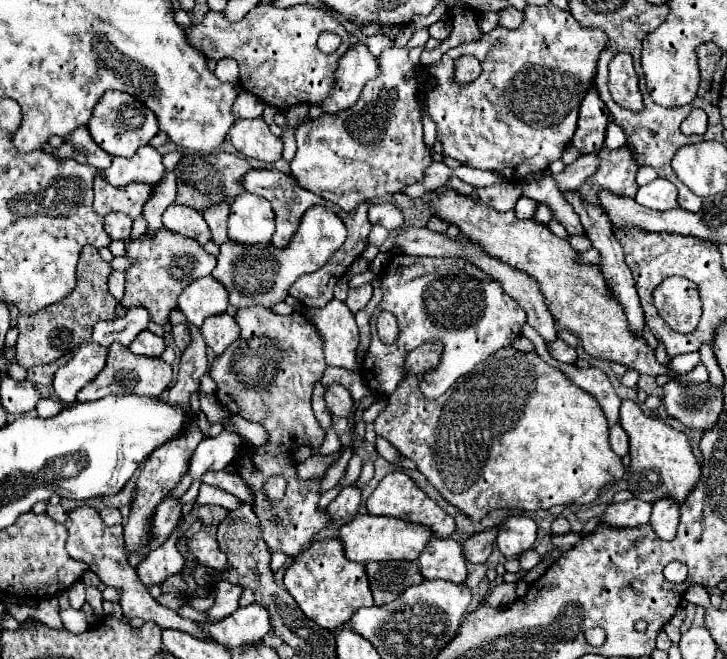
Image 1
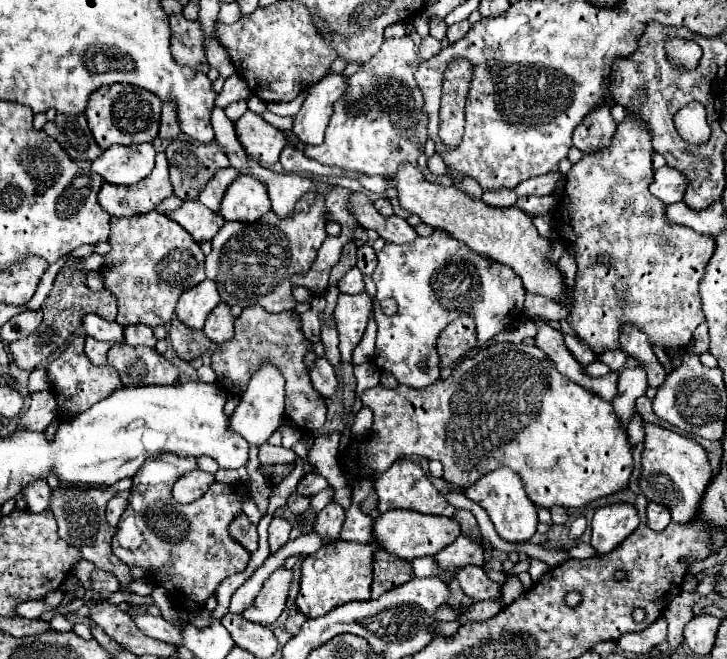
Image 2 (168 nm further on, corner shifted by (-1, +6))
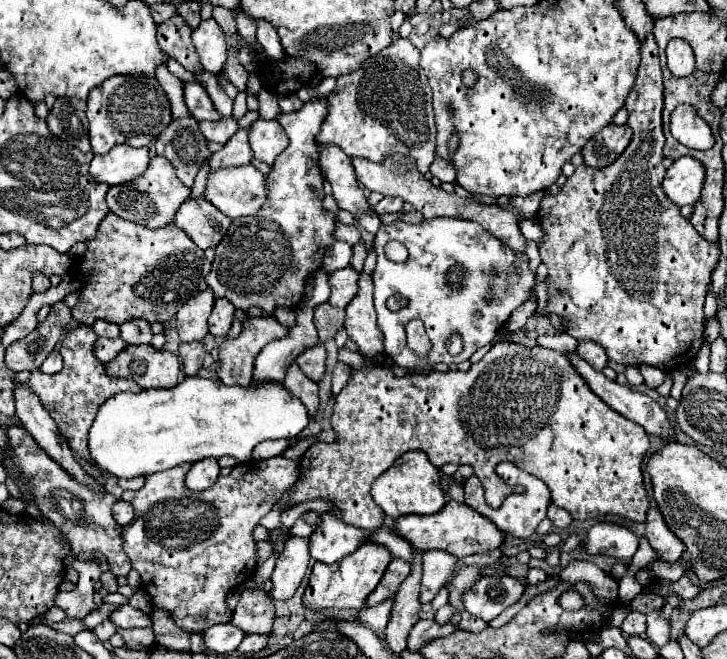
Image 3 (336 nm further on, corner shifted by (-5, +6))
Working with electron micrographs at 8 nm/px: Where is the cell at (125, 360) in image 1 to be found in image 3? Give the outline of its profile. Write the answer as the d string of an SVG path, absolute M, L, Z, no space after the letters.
M126 346L112 362L106 364L106 374L112 378L134 380L142 388L174 388L180 380L180 360L176 354L156 350L154 346Z

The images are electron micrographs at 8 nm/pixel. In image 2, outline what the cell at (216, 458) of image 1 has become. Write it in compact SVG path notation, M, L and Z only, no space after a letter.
M266 364L252 376L248 390L242 394L240 404L230 416L230 430L240 434L250 444L260 446L282 424L282 418L284 418L284 378L274 366Z

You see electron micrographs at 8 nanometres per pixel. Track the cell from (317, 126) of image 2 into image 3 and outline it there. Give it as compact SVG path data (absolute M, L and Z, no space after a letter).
M322 98L306 102L298 112L278 114L278 122L286 130L290 144L266 176L266 204L258 214L232 220L226 238L216 246L216 258L206 284L216 298L228 298L238 310L258 306L272 314L280 306L298 306L306 278L322 266L326 248L334 244L334 214L322 206L324 176L318 168L314 140L324 122L326 108L326 98Z

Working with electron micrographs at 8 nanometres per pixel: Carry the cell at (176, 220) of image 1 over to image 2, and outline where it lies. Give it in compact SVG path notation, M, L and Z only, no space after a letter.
M198 200L182 202L180 208L168 210L166 216L172 218L174 222L178 222L182 228L186 228L196 242L212 240L214 234L224 224L220 214L216 214L212 210L206 210L206 206L202 206Z

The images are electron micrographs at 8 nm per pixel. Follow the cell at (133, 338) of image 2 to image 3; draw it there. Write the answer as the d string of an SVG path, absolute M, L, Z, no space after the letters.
M130 320L120 324L120 338L128 344L150 344L152 330L146 320Z

